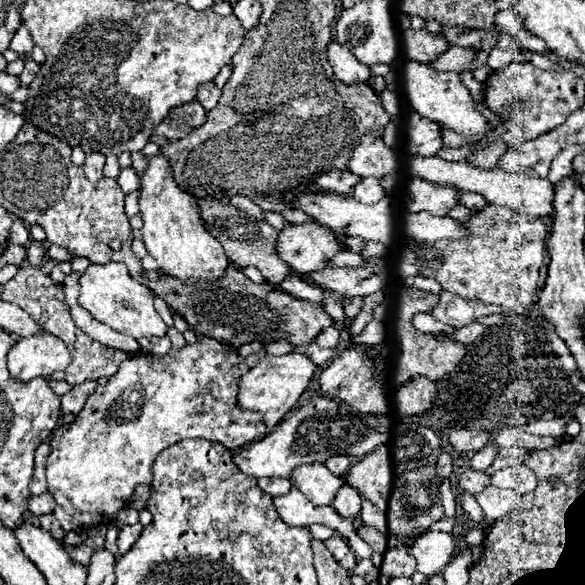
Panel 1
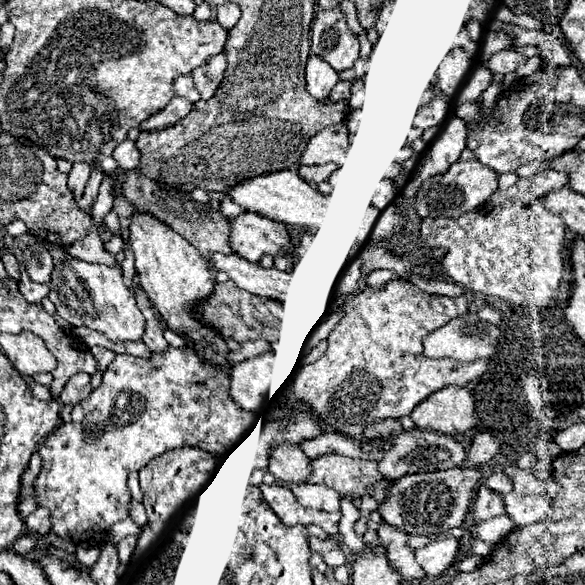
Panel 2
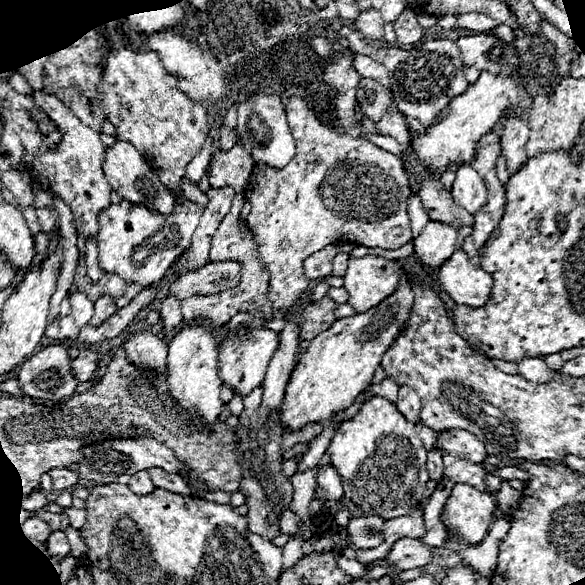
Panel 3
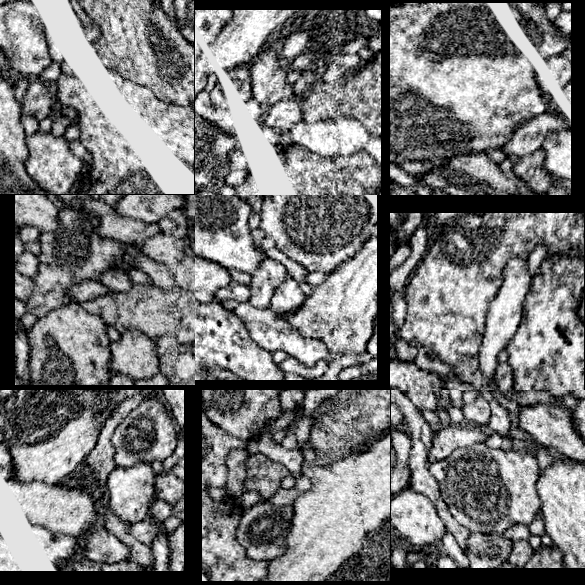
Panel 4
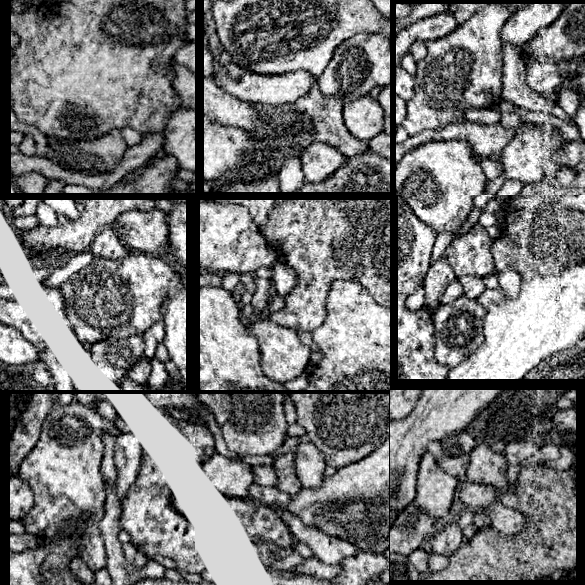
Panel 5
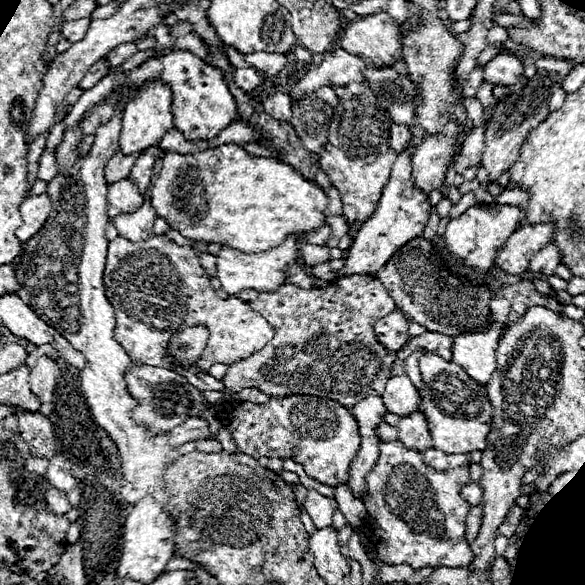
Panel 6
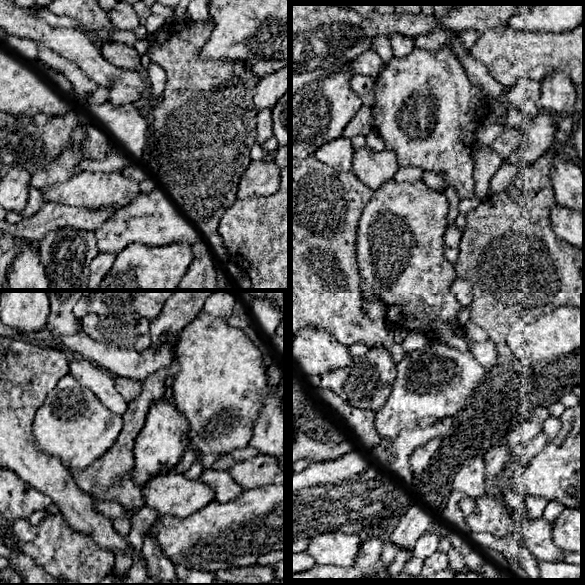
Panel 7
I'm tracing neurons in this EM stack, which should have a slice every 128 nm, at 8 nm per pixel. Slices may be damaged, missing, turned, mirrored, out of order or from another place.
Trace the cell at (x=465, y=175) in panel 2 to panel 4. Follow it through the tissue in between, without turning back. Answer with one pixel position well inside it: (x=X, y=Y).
(x=137, y=355)

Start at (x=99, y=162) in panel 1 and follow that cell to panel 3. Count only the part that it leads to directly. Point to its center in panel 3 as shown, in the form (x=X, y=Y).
(x=289, y=522)

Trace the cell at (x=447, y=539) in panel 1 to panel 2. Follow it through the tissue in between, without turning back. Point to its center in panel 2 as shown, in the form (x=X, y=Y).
(x=439, y=556)

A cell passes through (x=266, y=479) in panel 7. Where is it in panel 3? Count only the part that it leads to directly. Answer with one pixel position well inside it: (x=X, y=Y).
(x=439, y=204)

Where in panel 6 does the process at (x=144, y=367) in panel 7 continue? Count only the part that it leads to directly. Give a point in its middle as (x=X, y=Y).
(x=339, y=67)

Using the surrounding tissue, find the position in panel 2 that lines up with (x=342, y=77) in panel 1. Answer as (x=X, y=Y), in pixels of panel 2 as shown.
(x=314, y=77)

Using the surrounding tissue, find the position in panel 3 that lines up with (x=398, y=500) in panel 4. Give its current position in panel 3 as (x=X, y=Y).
(x=458, y=536)

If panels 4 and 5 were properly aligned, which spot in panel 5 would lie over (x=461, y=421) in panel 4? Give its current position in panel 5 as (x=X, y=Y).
(x=82, y=232)

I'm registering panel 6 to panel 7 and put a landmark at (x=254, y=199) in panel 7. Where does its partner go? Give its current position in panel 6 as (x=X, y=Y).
(x=383, y=310)

